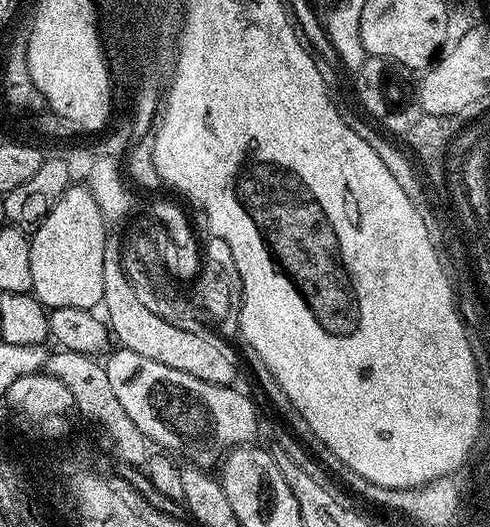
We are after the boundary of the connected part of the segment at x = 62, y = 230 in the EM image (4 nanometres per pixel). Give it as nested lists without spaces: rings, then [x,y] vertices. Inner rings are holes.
[[[70,185],[30,235],[31,294],[45,308],[96,309],[103,304],[102,265],[109,228],[87,186]]]

